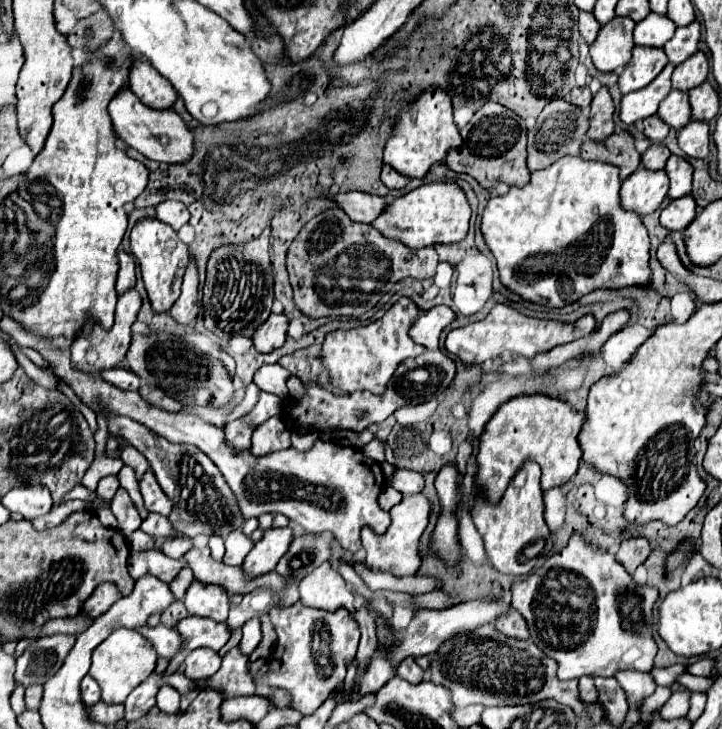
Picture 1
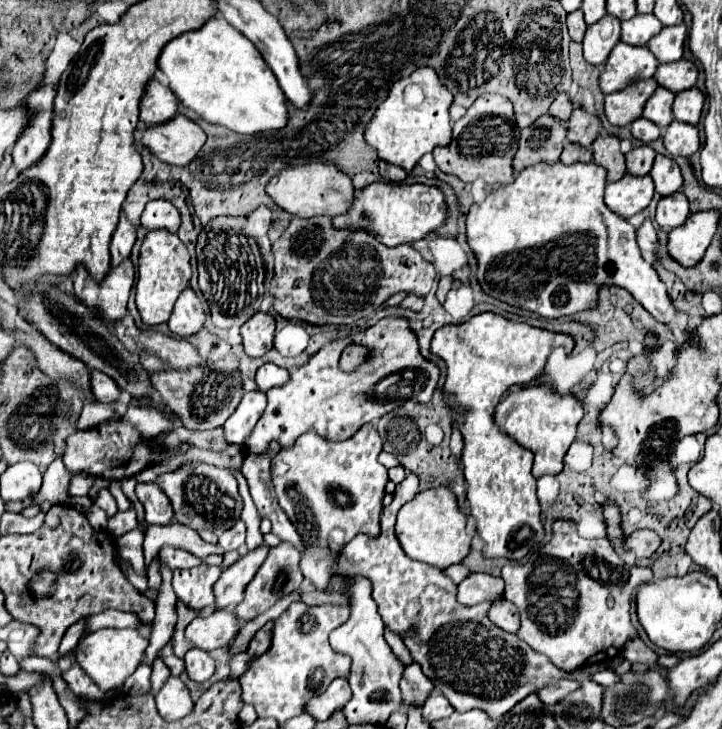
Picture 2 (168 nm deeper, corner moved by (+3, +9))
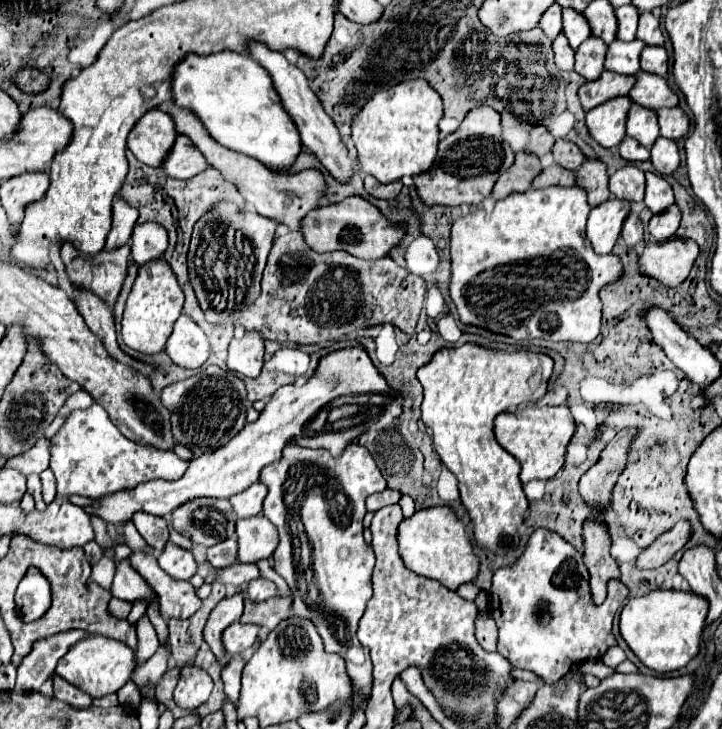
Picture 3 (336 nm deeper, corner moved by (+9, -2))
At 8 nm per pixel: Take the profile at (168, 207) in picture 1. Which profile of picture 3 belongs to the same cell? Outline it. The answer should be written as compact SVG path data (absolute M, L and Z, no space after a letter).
M140 223L132 233L132 259L138 265L160 257L168 247L168 231L158 223Z

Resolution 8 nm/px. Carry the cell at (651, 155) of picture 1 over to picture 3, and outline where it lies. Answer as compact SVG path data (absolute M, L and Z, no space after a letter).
M626 165L610 177L610 191L618 199L642 201L644 199L644 171L636 165Z

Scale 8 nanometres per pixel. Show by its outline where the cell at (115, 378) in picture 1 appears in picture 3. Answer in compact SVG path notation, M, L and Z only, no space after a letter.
M84 389L76 391L76 393L66 401L66 405L60 409L58 421L62 423L62 419L66 419L68 413L72 413L72 411L76 411L76 409L88 409L92 403L94 403L94 399L92 399L92 395L88 395L88 391L84 391Z

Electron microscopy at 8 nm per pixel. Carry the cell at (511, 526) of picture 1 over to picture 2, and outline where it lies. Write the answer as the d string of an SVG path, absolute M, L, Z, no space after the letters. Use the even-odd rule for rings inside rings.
M490 312L472 316L464 324L442 326L430 344L430 352L446 362L442 392L444 400L456 412L454 424L464 440L460 458L468 482L470 516L476 520L478 536L484 540L482 552L486 558L504 556L508 560L520 560L532 546L544 540L536 478L530 472L534 456L494 424L494 408L510 386L528 384L542 376L544 364L556 346L572 352L574 340L566 334L510 322ZM450 396L454 396L454 400L450 400Z

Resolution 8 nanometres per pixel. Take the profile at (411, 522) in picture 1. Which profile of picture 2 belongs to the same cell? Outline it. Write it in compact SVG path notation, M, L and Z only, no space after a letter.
M432 488L416 494L410 502L406 502L400 508L396 522L396 536L410 558L446 570L452 564L460 564L468 556L474 534L468 528L468 516L462 514L458 508L454 492L448 488Z

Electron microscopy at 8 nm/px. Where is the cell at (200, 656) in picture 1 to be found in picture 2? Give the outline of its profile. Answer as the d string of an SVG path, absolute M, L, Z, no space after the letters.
M192 648L186 654L184 666L186 666L188 678L194 680L194 682L206 682L216 670L212 656L206 650L200 650L200 648Z

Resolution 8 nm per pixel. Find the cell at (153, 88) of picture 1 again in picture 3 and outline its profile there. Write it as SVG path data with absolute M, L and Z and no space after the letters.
M150 109L128 135L128 149L150 167L158 167L172 149L176 129L172 117L162 109Z

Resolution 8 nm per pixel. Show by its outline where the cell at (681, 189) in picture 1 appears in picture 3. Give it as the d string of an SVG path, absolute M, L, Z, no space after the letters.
M646 173L644 203L652 213L666 211L674 203L674 193L672 193L670 183L656 173Z

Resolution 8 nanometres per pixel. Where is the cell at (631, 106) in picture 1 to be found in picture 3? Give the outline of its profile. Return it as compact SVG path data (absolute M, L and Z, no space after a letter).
M624 95L586 113L586 125L590 129L590 135L602 147L616 147L626 137L624 119L628 117L628 107L632 107L632 99Z

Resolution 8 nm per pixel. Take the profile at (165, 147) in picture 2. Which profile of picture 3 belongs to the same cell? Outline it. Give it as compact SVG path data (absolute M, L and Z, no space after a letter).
M186 135L176 137L172 151L166 155L164 163L160 165L160 169L174 179L190 179L200 171L204 171L204 167L206 167L204 155L196 151L196 145L190 143Z

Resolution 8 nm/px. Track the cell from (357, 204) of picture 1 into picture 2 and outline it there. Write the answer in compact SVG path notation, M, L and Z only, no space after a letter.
M308 162L302 166L288 166L282 168L272 176L266 184L266 194L278 204L282 210L290 212L298 218L312 218L312 216L338 216L346 212L350 200L354 200L354 186L350 178L336 168L332 162Z

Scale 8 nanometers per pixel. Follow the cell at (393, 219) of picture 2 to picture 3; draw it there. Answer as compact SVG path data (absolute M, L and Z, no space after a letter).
M352 195L340 203L310 211L302 221L302 233L306 237L306 243L318 253L344 249L362 259L380 259L406 237L406 225L390 223L390 219L382 215L382 211L368 199Z

